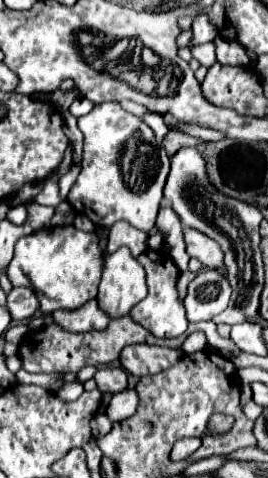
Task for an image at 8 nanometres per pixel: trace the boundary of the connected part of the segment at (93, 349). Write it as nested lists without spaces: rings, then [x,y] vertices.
[[[117,317],[111,319],[103,331],[87,331],[87,333],[69,333],[61,329],[61,325],[51,323],[39,331],[27,335],[19,347],[19,357],[23,361],[23,369],[29,373],[79,373],[85,365],[109,365],[117,361],[119,351],[125,345],[135,343],[149,343],[149,345],[167,345],[153,337],[147,329],[131,321],[131,317]]]

